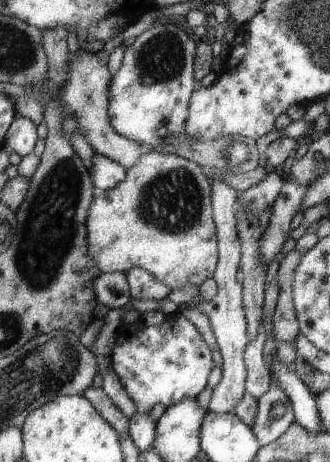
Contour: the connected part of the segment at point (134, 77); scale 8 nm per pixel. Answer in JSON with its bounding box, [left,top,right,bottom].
[109,23,200,150]

